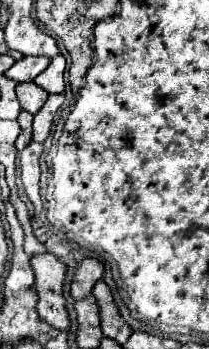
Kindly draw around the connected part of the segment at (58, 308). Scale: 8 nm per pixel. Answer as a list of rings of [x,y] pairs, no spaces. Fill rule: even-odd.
[[[51,253],[33,255],[29,263],[35,275],[35,283],[33,283],[37,291],[35,311],[39,319],[47,321],[55,329],[69,329],[65,299],[61,295],[61,287],[65,279],[65,265],[57,261]]]

